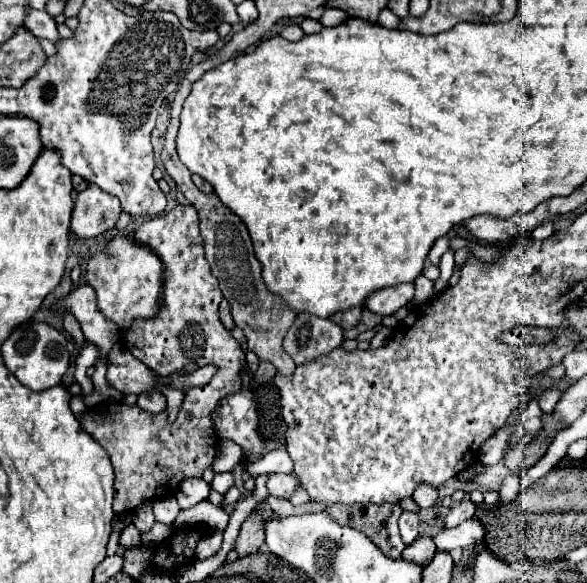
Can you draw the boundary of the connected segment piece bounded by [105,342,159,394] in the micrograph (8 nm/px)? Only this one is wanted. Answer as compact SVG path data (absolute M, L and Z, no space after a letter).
M115 344L109 352L109 366L107 366L107 382L111 388L123 394L141 394L155 388L155 376L149 368L133 358L133 354L123 346Z

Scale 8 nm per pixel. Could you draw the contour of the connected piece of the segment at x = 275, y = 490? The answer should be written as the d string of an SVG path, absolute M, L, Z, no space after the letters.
M271 474L267 480L269 494L279 496L279 498L289 498L299 486L301 482L295 474Z

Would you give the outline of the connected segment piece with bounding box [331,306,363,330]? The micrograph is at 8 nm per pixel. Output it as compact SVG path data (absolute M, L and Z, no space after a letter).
M353 306L353 308L349 308L349 310L343 310L343 312L339 312L339 314L333 314L331 320L333 320L335 324L339 324L343 330L347 330L347 328L353 328L353 326L359 322L361 310L363 310L361 306Z

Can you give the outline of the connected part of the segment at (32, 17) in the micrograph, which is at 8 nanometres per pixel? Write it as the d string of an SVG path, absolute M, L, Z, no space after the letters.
M29 8L29 10L27 10L25 26L27 26L29 32L33 32L37 38L47 38L47 40L51 40L53 44L59 42L59 32L57 32L55 20L53 20L53 18L47 18L47 12L39 12L39 10Z

